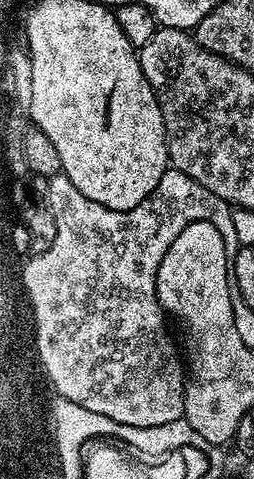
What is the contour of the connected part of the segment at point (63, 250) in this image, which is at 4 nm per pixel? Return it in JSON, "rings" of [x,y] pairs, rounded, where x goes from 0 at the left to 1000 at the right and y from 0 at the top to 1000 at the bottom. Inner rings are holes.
{"rings":[[[661,355],[642,363],[614,397],[598,397],[587,413],[551,422],[551,430],[500,443],[425,438],[409,430],[394,430],[394,422],[362,422],[362,413],[331,413],[331,405],[315,405],[315,397],[299,397],[299,388],[283,388],[276,374],[240,363],[185,374],[173,388],[181,388],[173,415],[220,463],[220,497],[205,505],[205,514],[189,514],[189,522],[173,522],[173,530],[114,537],[91,549],[102,553],[87,559],[79,593],[87,589],[98,599],[94,618],[110,622],[134,618],[134,643],[150,643],[150,701],[130,708],[130,716],[150,727],[146,758],[173,770],[193,770],[193,781],[209,787],[193,808],[213,818],[228,816],[224,825],[240,833],[299,839],[299,848],[331,848],[331,856],[362,856],[370,864],[409,864],[417,873],[441,873],[449,881],[472,881],[496,889],[551,889],[555,894],[646,889],[661,881],[720,875],[724,814],[732,812],[724,752],[709,741],[705,720],[701,727],[685,720],[685,710],[669,704],[665,689],[654,687],[661,662],[622,635],[614,572],[630,564],[630,547],[646,539],[661,514],[677,514],[677,505],[693,505],[693,489],[709,489],[709,480],[724,480],[724,472],[740,472],[756,463],[835,463],[835,472],[850,472],[850,480],[866,480],[866,497],[882,497],[882,505],[898,514],[933,511],[937,499],[921,478],[921,447],[909,428],[894,426],[886,418],[850,413],[850,405],[803,397],[803,388],[787,388],[787,380],[740,372],[720,359],[681,355]]]}

